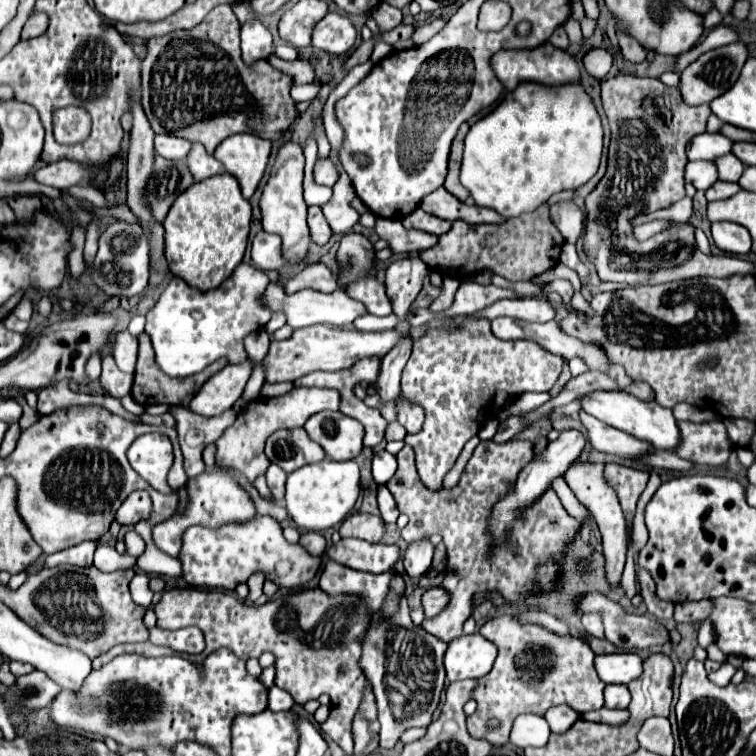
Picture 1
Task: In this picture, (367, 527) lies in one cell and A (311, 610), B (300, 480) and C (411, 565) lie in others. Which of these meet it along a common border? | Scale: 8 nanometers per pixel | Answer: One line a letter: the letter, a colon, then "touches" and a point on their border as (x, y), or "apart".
A: apart
B: touches (343, 519)
C: apart

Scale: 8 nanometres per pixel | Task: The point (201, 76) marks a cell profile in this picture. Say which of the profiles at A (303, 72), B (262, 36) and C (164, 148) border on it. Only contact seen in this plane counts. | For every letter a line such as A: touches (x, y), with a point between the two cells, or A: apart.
A: touches (281, 70)
B: touches (240, 52)
C: touches (176, 136)

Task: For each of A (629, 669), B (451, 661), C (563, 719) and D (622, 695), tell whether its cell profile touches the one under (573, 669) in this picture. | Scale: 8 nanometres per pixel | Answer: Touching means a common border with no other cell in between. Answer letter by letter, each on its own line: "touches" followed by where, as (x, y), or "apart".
A: touches (595, 670)
B: touches (496, 653)
C: touches (562, 704)
D: touches (603, 694)

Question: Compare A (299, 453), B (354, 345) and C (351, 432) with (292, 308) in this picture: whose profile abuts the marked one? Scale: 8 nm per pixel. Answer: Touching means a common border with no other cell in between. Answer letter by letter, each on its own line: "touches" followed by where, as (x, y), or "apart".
A: apart
B: touches (324, 325)
C: apart

